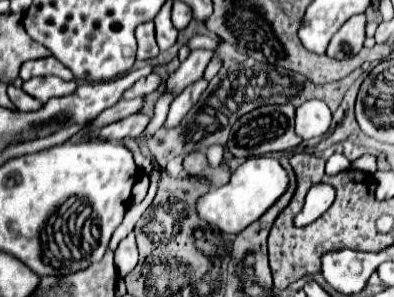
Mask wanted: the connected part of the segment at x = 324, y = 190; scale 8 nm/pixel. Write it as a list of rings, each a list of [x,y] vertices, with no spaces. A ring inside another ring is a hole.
[[[313,185],[305,197],[303,209],[298,213],[294,219],[294,225],[296,227],[306,226],[317,218],[319,218],[331,205],[335,199],[335,193],[331,193],[331,187],[329,185]]]

